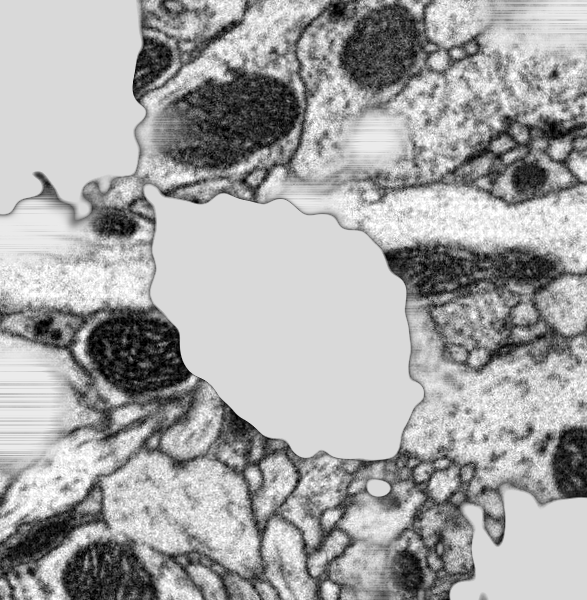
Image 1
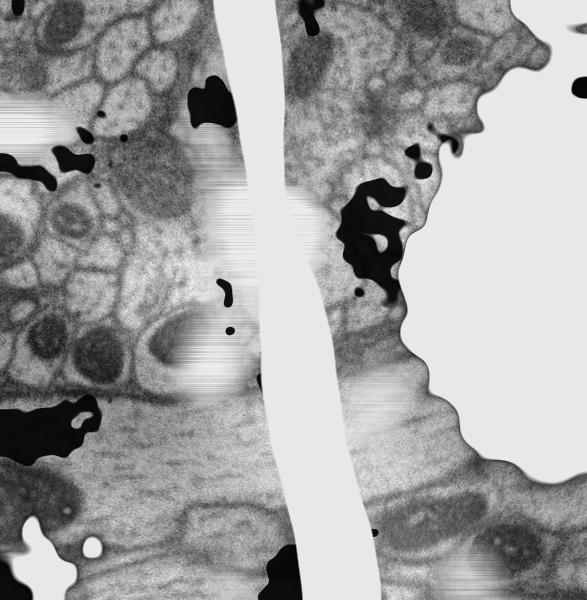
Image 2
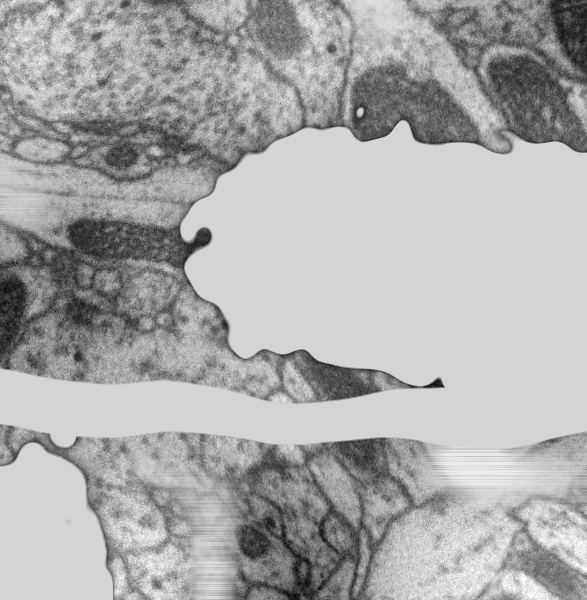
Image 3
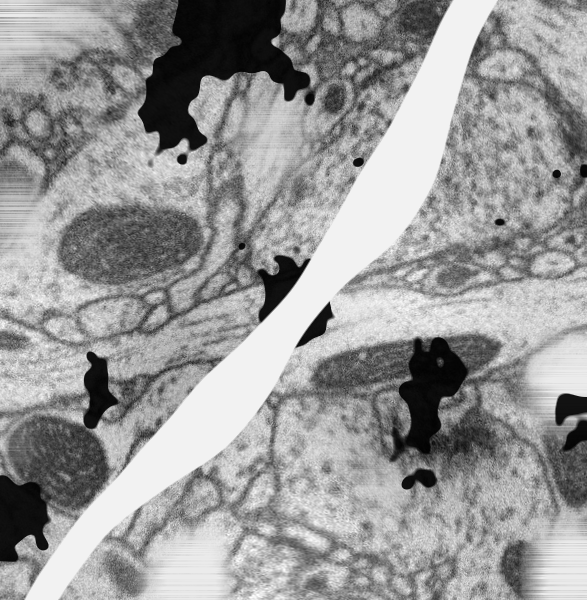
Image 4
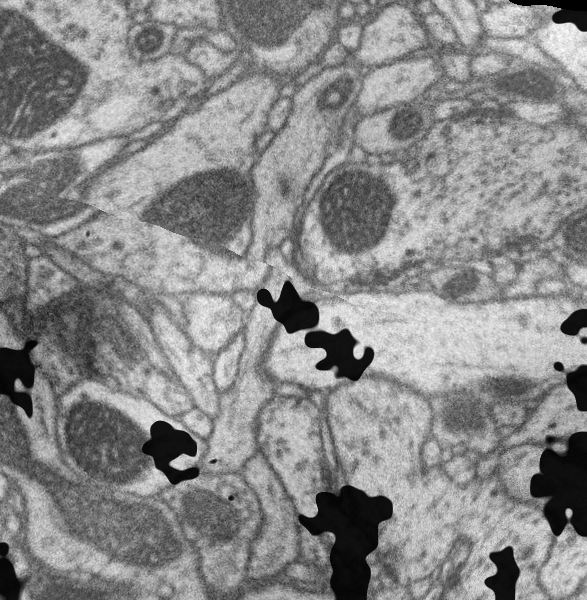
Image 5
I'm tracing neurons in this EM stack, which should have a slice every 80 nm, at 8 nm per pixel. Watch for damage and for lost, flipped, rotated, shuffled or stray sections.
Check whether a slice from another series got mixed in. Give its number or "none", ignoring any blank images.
2

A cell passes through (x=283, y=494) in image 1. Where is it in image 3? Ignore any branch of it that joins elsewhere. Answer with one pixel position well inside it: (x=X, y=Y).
(x=337, y=534)

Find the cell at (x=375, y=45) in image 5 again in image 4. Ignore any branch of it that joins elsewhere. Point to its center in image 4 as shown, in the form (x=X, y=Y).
(x=298, y=13)

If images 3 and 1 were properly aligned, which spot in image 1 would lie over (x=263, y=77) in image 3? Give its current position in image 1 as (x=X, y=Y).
(x=395, y=94)

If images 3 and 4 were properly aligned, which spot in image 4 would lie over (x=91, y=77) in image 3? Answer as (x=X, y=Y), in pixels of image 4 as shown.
(x=490, y=183)

